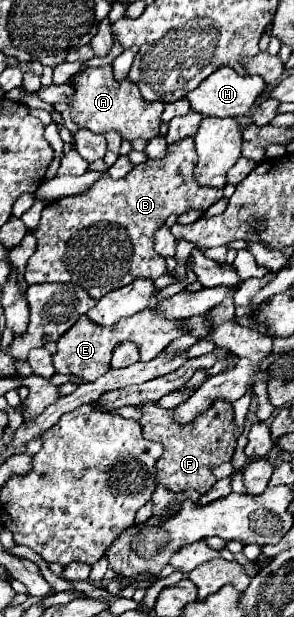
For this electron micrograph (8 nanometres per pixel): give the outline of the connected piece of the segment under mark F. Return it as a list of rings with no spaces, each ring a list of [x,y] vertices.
[[[156,402],[142,404],[140,412],[142,418],[138,420],[138,424],[142,426],[144,438],[160,442],[164,446],[164,454],[156,464],[156,484],[162,484],[172,492],[182,492],[190,488],[198,490],[200,494],[208,492],[216,482],[216,476],[210,472],[210,468],[230,462],[236,448],[236,440],[242,434],[242,430],[234,426],[232,404],[218,402],[190,424],[178,424],[170,416],[170,412],[174,410],[166,410]]]

